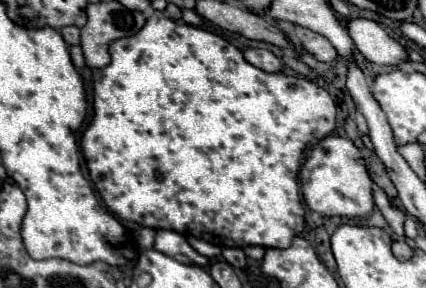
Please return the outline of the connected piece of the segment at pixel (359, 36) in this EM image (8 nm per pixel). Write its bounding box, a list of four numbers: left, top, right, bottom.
[348,18,410,66]

